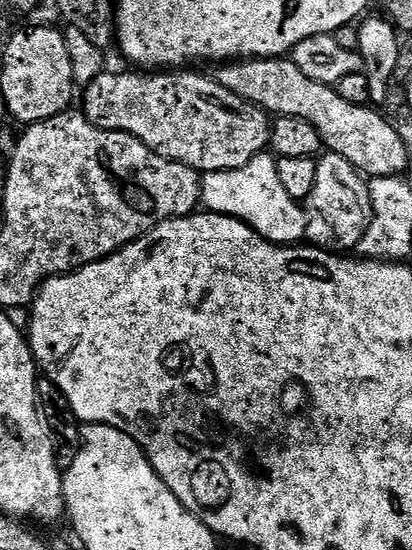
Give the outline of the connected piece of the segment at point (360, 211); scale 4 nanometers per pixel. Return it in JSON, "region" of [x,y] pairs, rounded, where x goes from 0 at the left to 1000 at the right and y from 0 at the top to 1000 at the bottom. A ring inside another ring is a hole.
{"region":[[[803,276],[789,278],[767,304],[772,320],[762,320],[762,349],[752,349],[735,369],[738,387],[748,391],[745,438],[808,458],[862,456],[900,405],[896,333],[886,318],[857,305],[850,291]]]}

